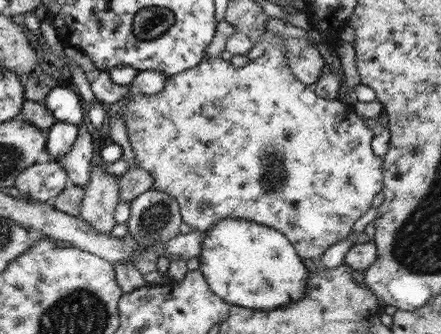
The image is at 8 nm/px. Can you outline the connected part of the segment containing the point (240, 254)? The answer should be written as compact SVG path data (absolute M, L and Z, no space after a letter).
M226 218L204 232L199 270L231 305L272 311L298 301L307 291L311 272L287 235L259 222Z

